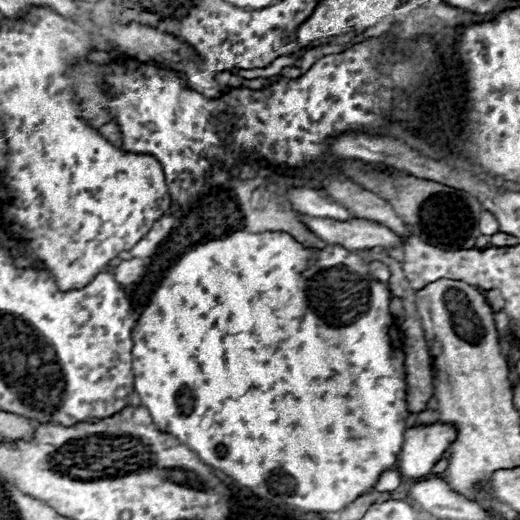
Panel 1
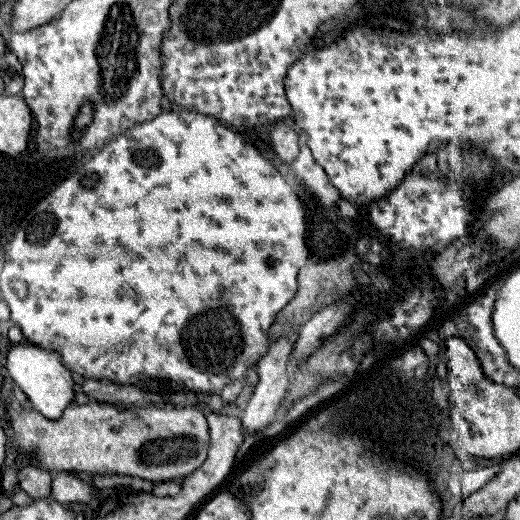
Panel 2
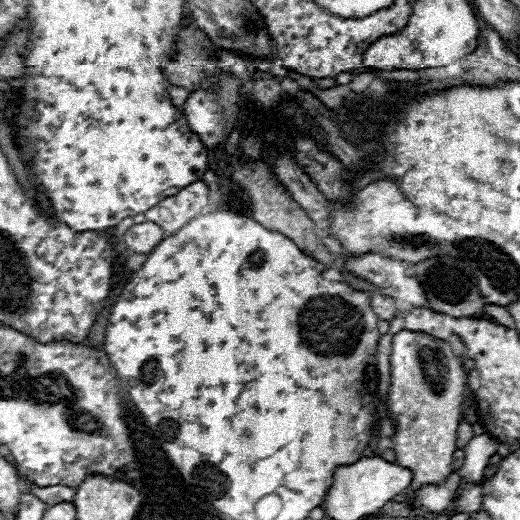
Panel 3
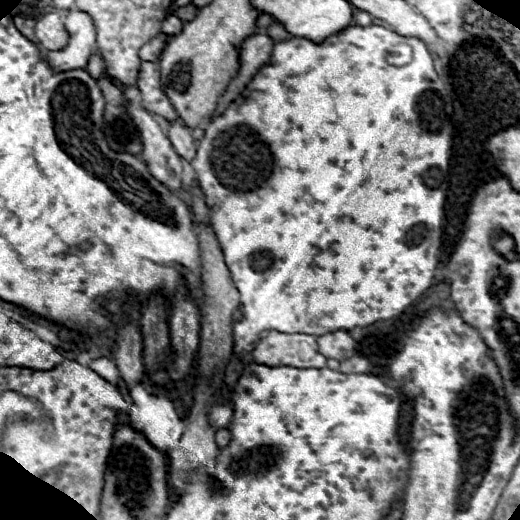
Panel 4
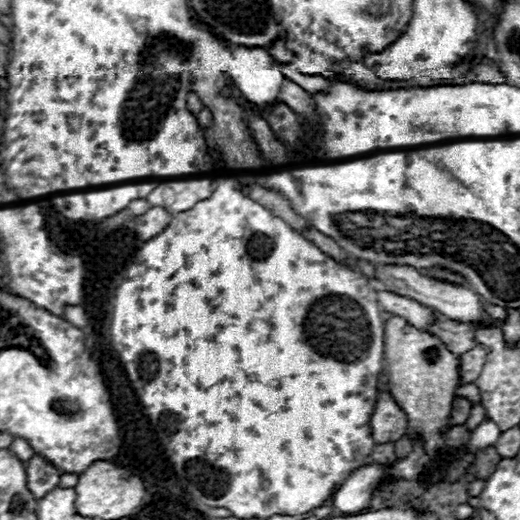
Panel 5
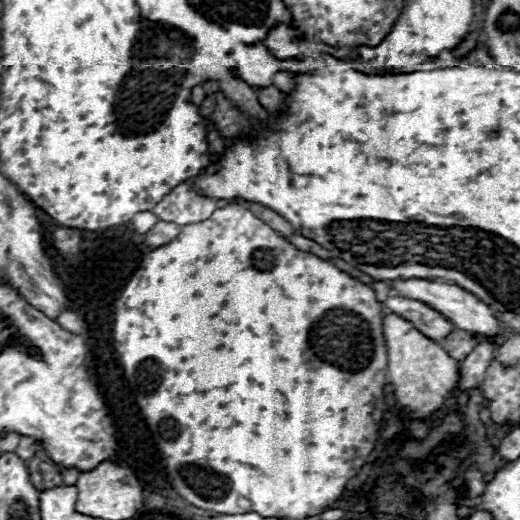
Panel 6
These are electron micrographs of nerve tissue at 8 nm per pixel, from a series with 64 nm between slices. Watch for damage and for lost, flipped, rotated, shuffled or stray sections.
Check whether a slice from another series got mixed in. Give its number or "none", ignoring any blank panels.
none

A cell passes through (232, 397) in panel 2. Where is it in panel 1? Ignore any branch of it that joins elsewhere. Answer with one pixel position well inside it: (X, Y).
(380, 270)

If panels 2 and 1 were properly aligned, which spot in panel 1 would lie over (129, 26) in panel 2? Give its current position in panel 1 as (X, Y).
(64, 449)

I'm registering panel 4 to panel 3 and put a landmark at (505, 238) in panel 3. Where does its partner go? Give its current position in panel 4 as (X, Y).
(49, 133)

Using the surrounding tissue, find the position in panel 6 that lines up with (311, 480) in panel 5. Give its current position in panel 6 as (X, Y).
(312, 484)

